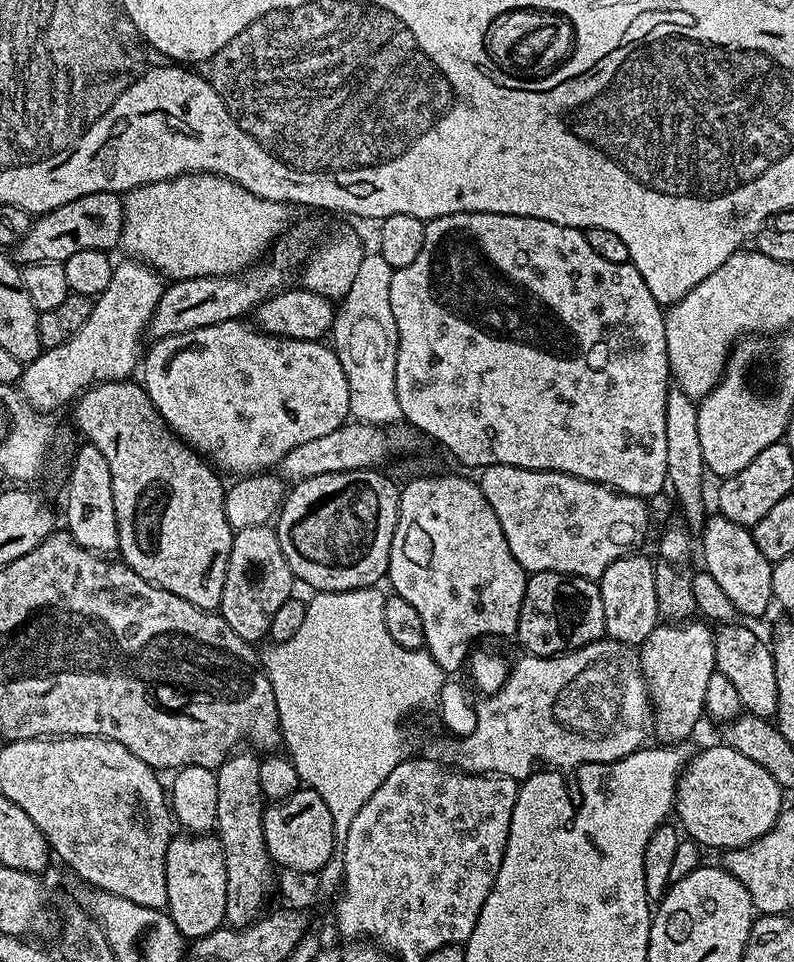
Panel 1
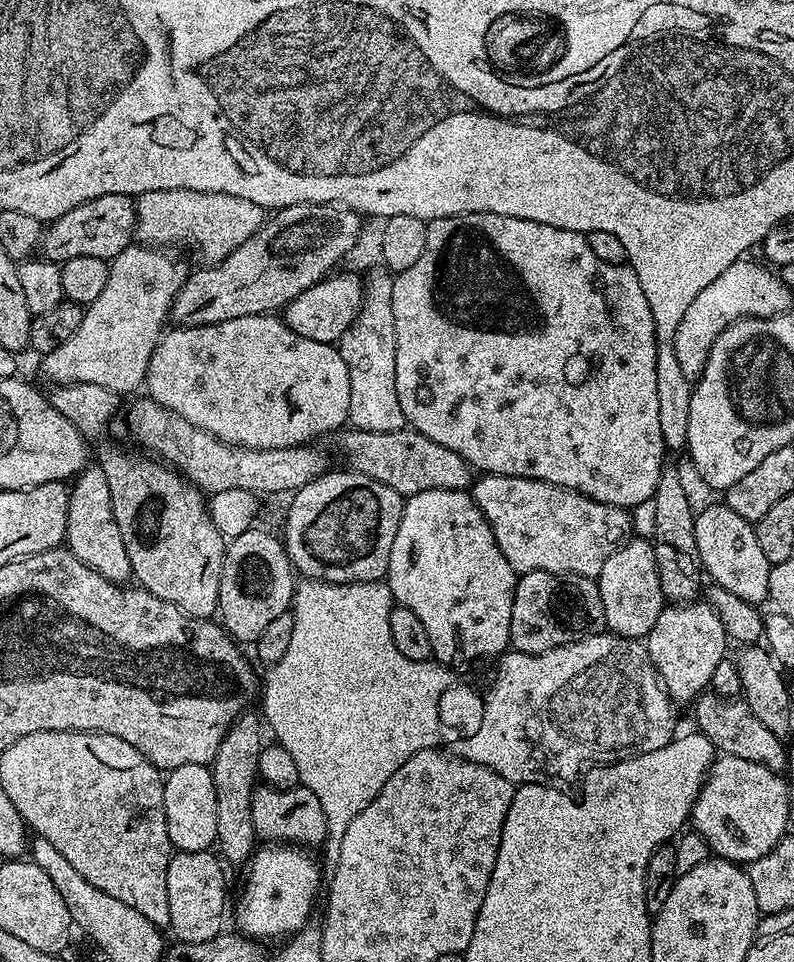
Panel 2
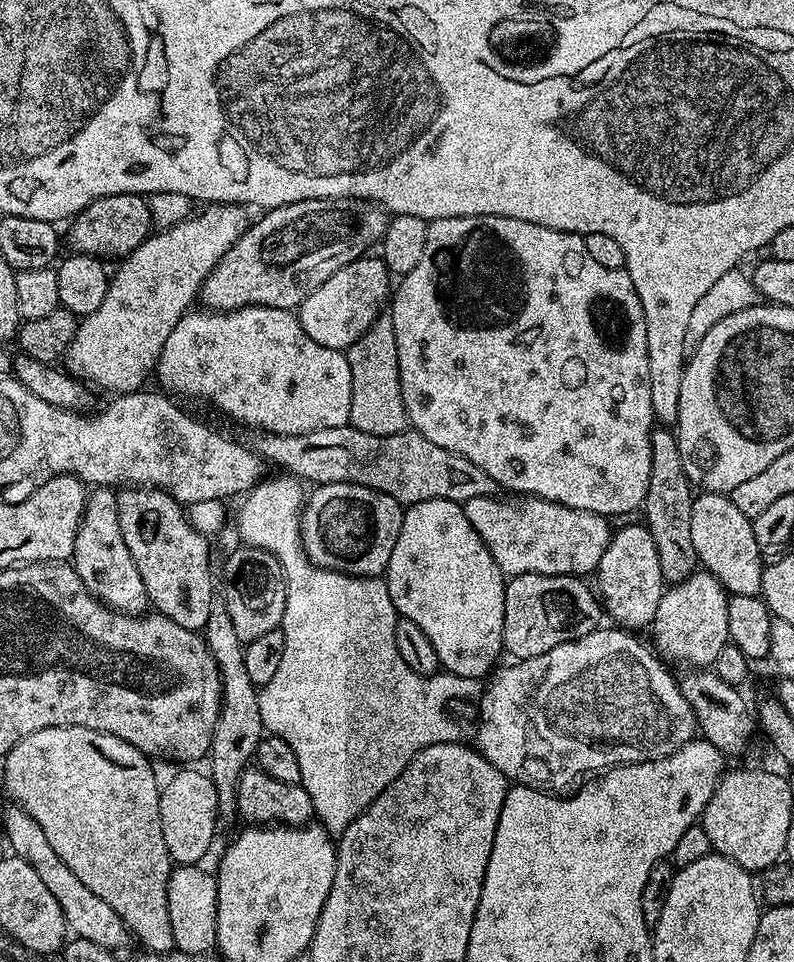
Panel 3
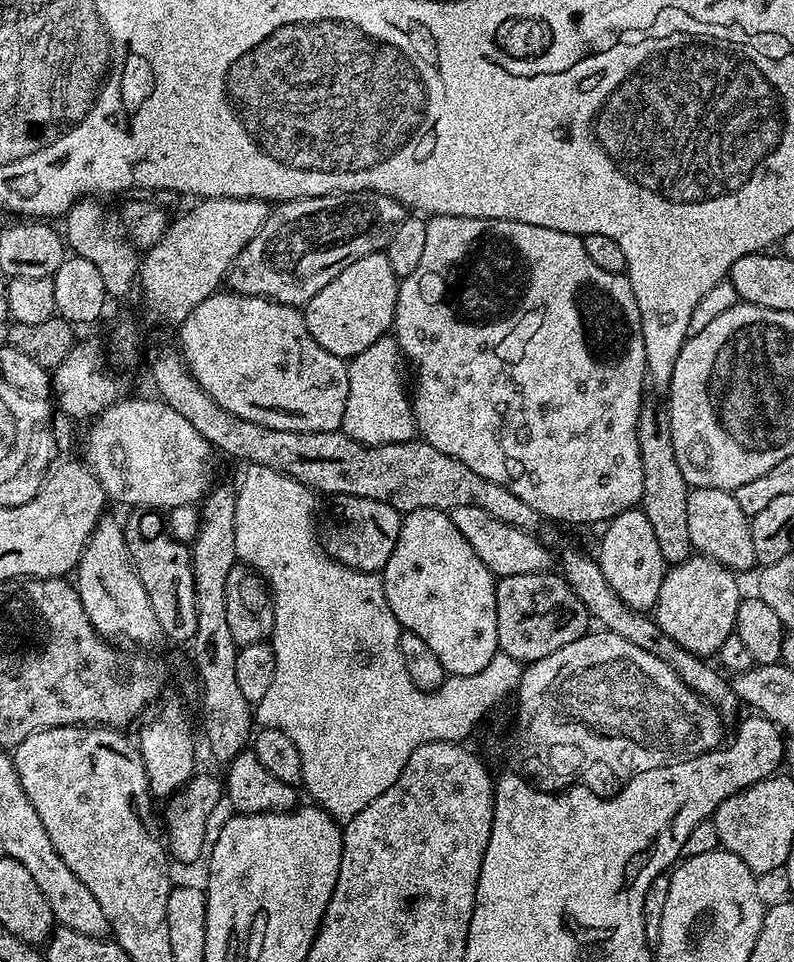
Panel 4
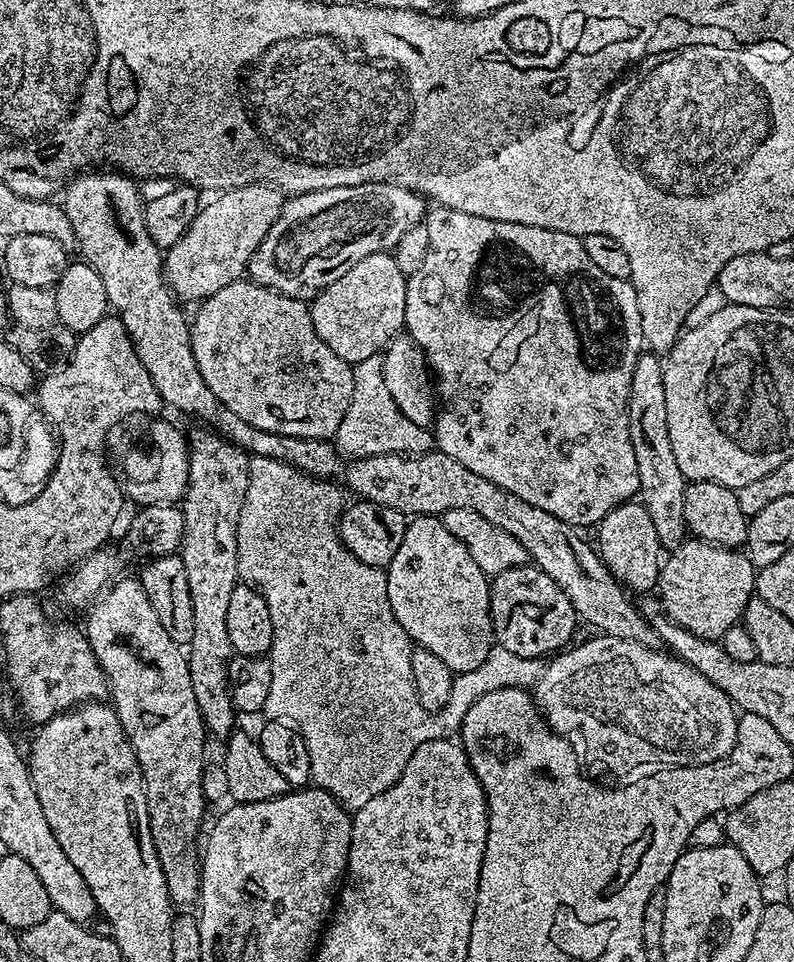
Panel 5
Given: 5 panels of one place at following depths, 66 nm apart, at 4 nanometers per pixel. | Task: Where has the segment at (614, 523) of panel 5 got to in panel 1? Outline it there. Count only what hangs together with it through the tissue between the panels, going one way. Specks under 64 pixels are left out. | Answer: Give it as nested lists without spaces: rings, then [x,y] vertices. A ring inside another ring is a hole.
[[[629,554],[618,558],[606,570],[598,581],[602,598],[602,614],[606,618],[604,627],[607,639],[623,644],[639,646],[656,629],[660,620],[658,593],[654,591],[656,565],[640,554]]]

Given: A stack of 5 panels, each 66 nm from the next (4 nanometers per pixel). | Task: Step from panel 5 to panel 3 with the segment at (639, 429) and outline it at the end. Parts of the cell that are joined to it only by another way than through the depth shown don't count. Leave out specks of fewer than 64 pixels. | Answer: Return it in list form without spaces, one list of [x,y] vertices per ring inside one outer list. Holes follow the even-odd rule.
[[[656,426],[650,438],[650,486],[642,505],[643,523],[654,538],[658,549],[658,563],[662,566],[662,578],[669,585],[690,578],[697,571],[694,542],[690,539],[690,510],[694,499],[694,485],[689,482],[682,466],[682,454],[678,450],[675,431],[668,426]]]

